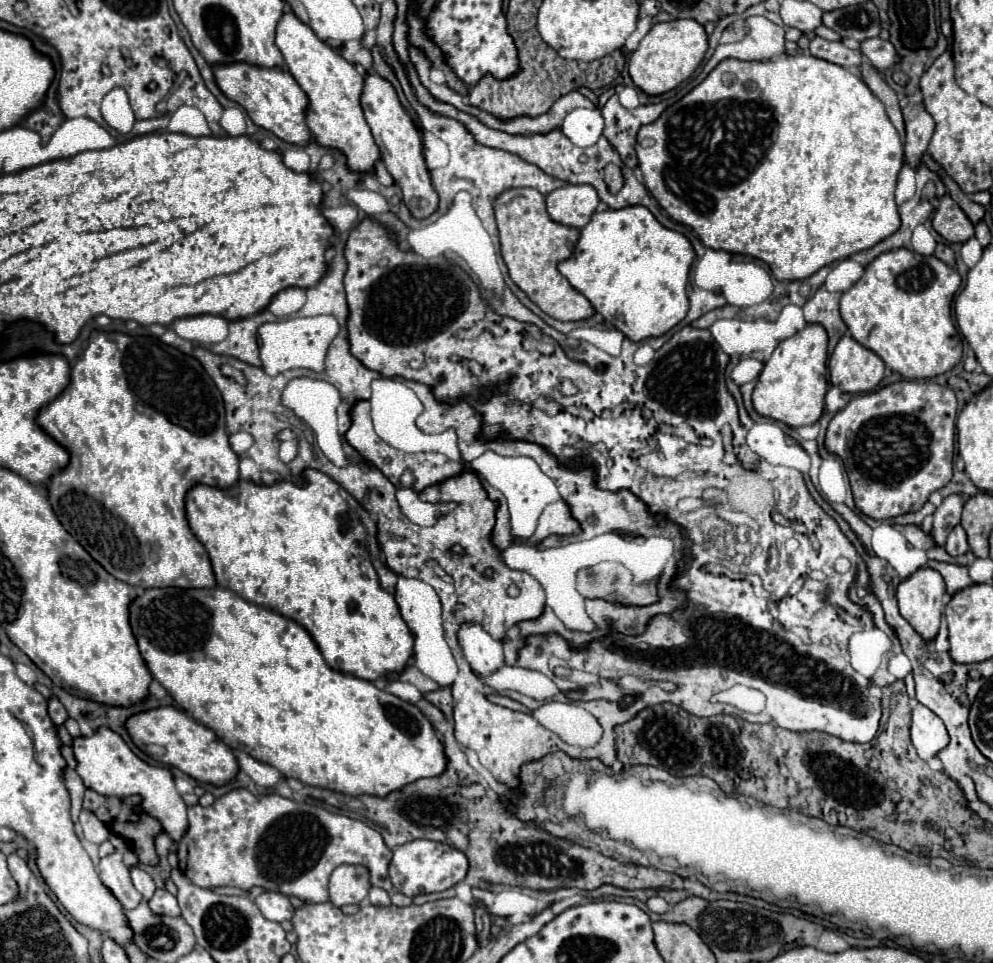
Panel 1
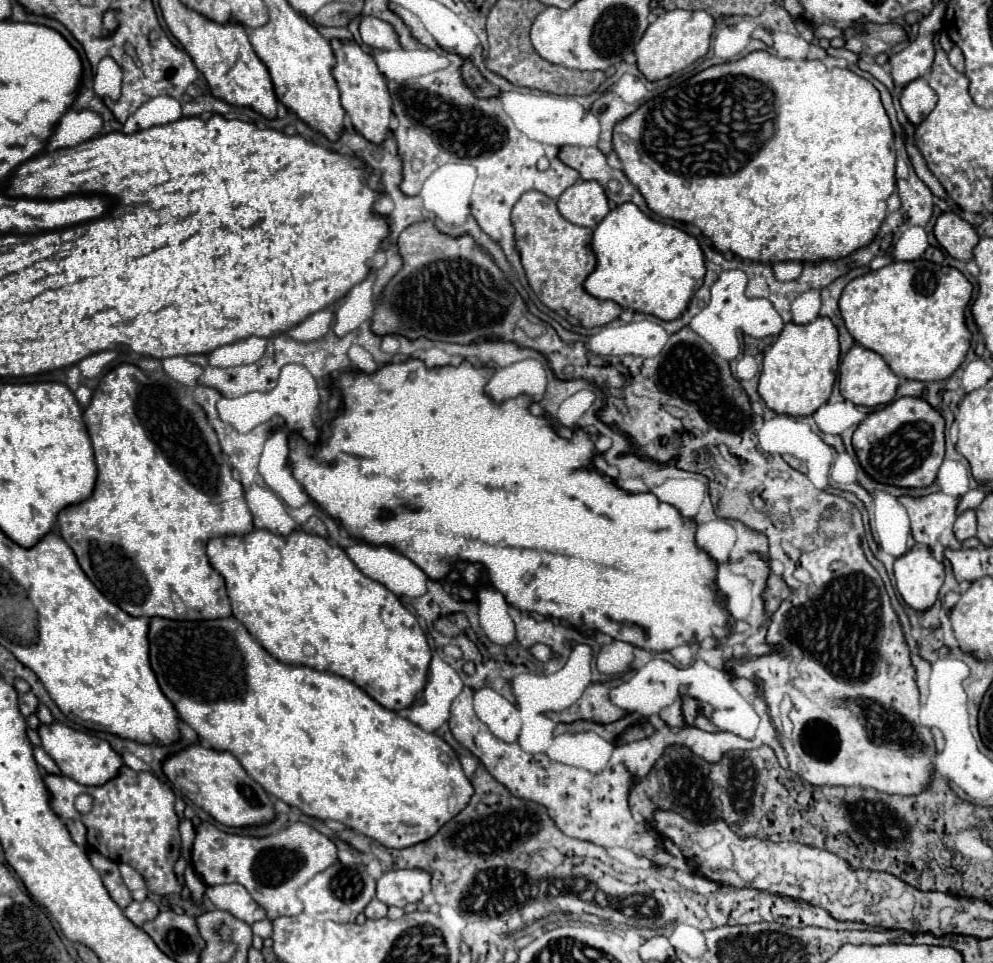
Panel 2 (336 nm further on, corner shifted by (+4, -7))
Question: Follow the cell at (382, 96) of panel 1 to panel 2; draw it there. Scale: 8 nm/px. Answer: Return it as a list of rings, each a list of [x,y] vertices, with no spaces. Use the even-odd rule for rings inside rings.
[[[345,42],[335,52],[335,58],[337,58],[337,64],[333,68],[333,76],[341,90],[341,104],[345,112],[349,114],[355,130],[369,142],[383,144],[385,138],[391,134],[389,122],[391,122],[391,112],[393,112],[385,76],[379,72],[375,60],[369,54],[365,54],[355,42]]]

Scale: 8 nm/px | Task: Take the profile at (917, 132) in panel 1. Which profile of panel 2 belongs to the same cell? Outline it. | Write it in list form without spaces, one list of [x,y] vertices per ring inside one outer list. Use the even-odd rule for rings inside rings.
[[[923,78],[913,80],[903,90],[901,108],[907,116],[907,122],[911,122],[913,126],[919,126],[929,116],[929,112],[935,108],[935,104],[937,104],[937,96]]]

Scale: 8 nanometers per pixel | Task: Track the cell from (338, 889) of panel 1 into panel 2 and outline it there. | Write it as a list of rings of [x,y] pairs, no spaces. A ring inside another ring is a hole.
[[[341,862],[319,872],[303,888],[299,888],[297,898],[305,906],[305,914],[319,920],[333,922],[355,922],[355,918],[365,910],[365,906],[375,898],[375,880],[369,876],[363,864],[343,866]]]

